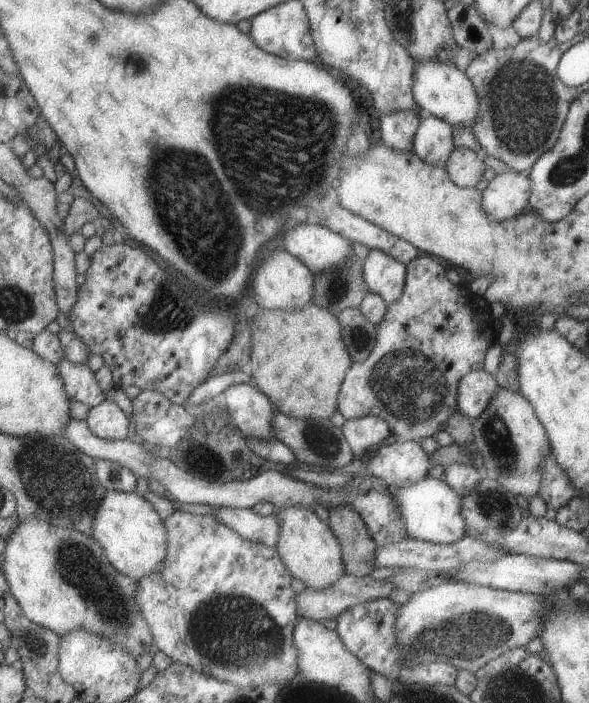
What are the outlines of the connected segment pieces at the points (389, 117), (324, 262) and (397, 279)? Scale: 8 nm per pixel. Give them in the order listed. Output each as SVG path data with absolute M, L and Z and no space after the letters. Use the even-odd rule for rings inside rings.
M415 110L376 114L379 118L380 140L389 150L409 152L413 134L419 126L418 114Z
M299 222L281 238L283 248L302 262L313 274L337 270L353 258L351 241L325 226Z
M379 250L368 251L367 257L361 260L367 290L369 293L378 294L387 304L391 304L403 292L405 265Z

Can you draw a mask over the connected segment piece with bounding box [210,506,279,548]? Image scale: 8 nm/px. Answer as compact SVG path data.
M220 506L213 508L210 515L247 540L264 544L269 548L276 548L275 544L277 544L277 536L279 536L279 520L275 516L275 511L273 514L263 517L254 509Z

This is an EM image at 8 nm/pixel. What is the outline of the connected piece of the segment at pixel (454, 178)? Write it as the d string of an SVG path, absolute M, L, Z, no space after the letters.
M453 147L444 169L453 184L460 187L474 187L482 179L486 167L474 151Z

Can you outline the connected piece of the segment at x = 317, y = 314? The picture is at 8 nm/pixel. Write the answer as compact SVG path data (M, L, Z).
M313 303L293 310L261 309L248 324L251 346L247 370L253 385L271 401L275 410L285 416L329 420L337 410L337 394L345 372L352 363L342 340L337 317Z

